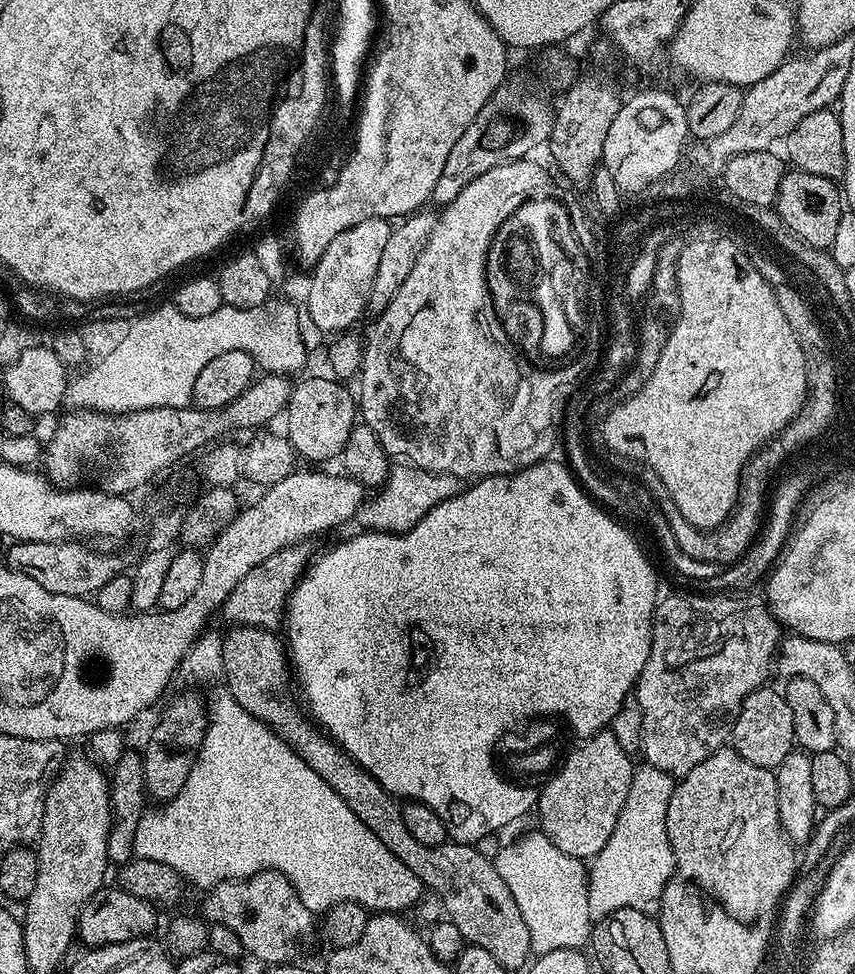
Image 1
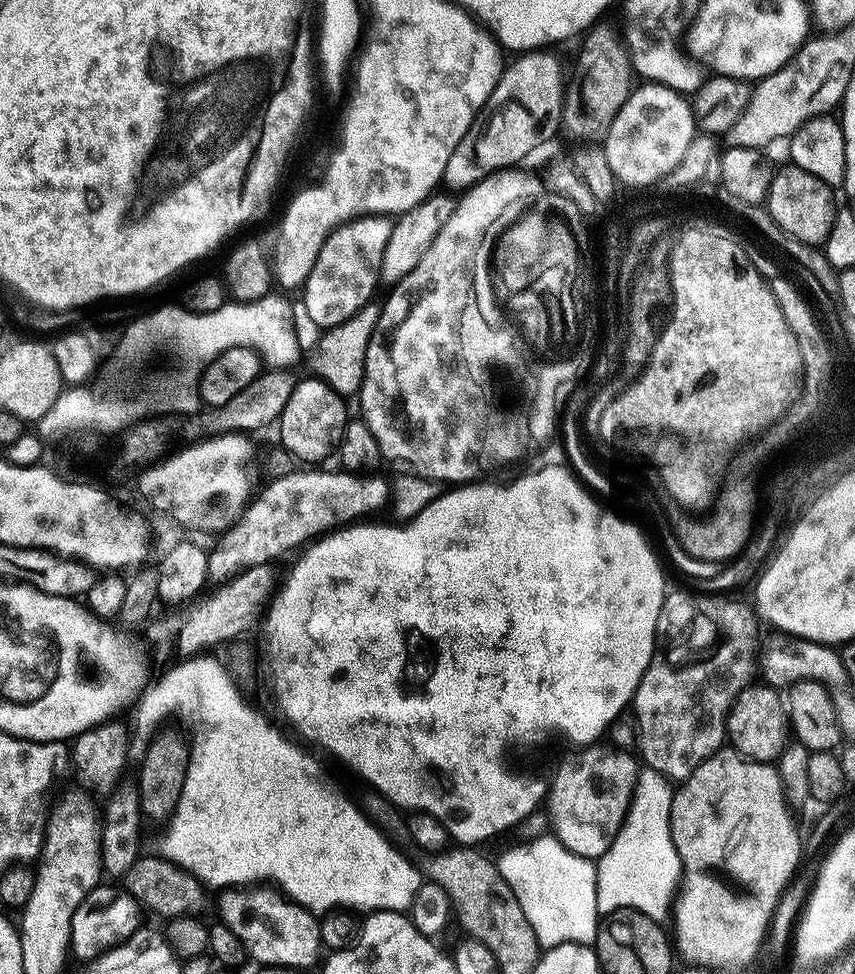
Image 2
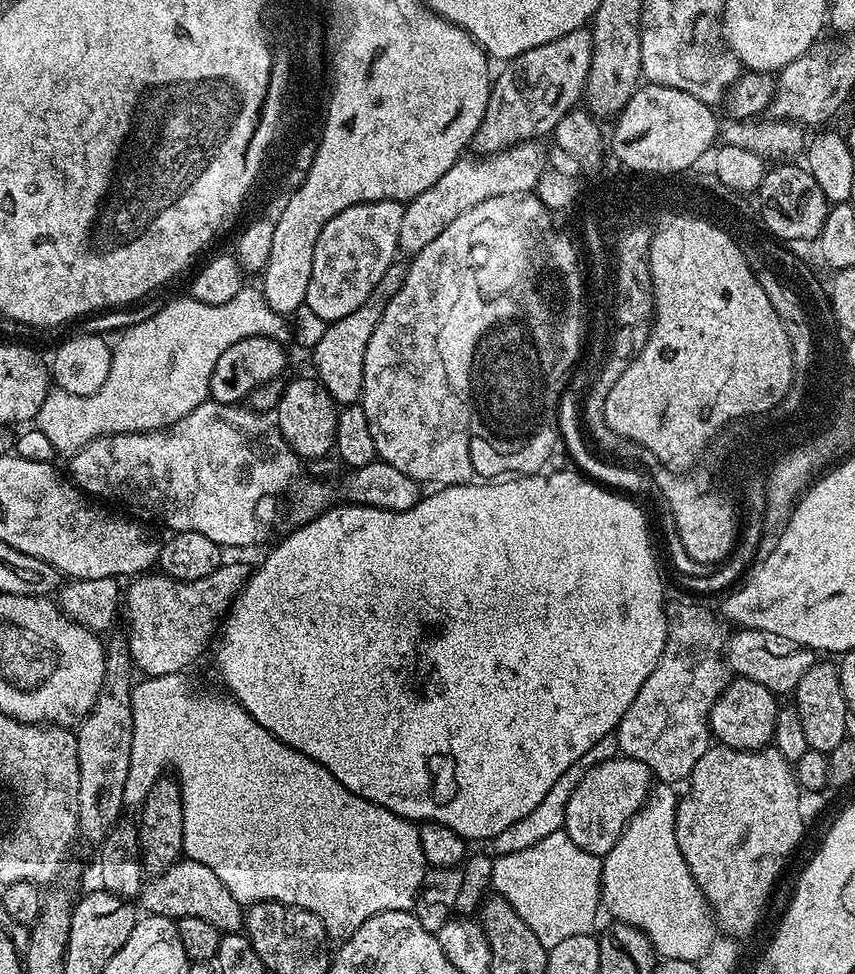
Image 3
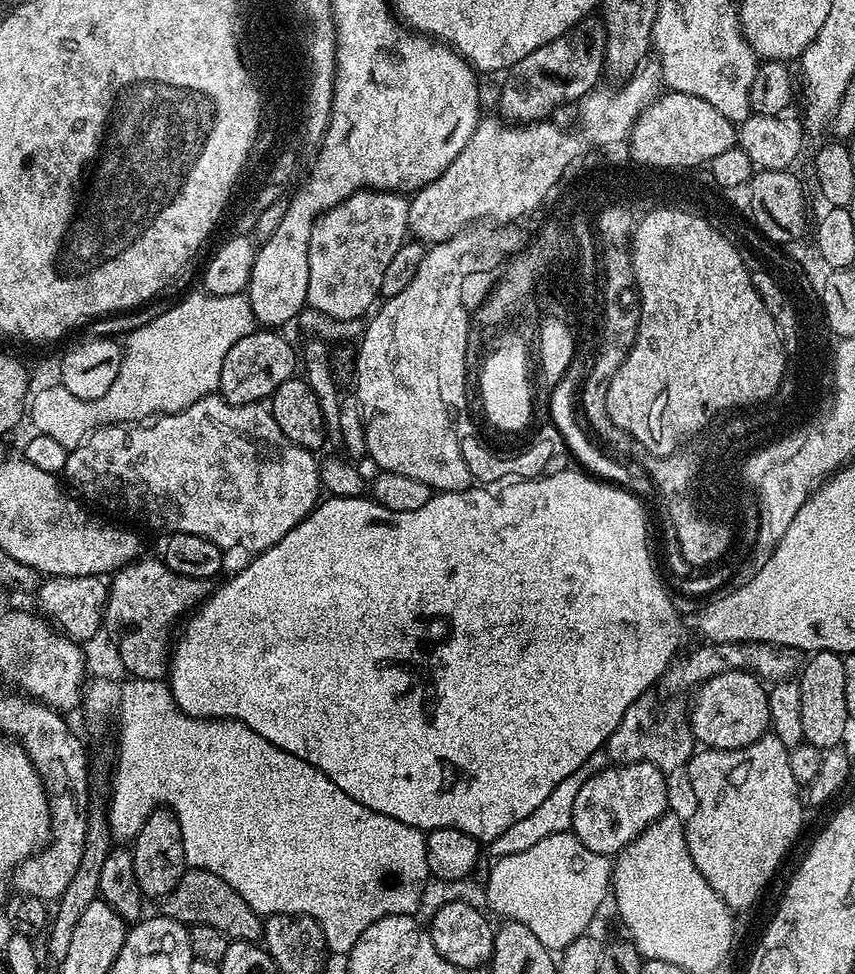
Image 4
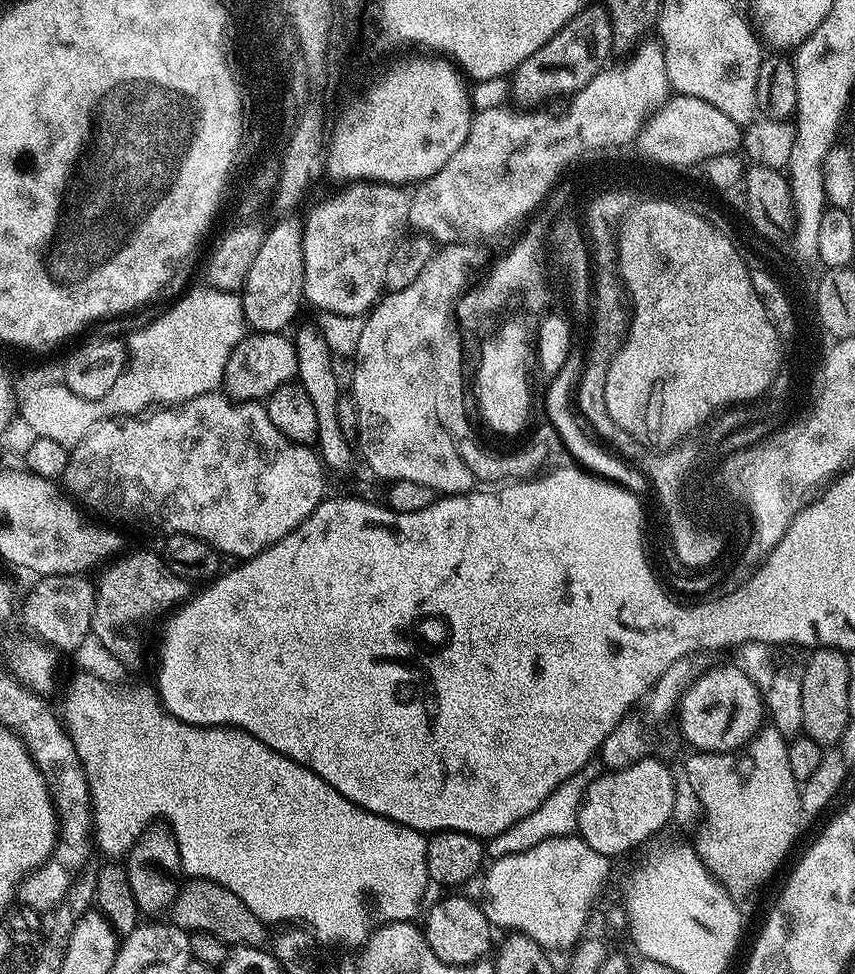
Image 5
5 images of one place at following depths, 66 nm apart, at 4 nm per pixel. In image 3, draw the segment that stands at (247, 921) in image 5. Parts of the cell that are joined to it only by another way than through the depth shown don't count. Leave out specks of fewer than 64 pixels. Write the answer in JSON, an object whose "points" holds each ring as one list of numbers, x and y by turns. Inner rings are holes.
{"points":[[181,858,162,874,145,879,140,887,138,904,141,909,144,907,143,911,149,916,165,916,174,921,203,918,221,934,239,932,245,927,245,909,234,898,226,882,222,882,222,878,218,878,210,866,202,866,202,862,197,860]]}

